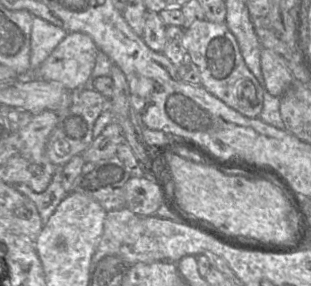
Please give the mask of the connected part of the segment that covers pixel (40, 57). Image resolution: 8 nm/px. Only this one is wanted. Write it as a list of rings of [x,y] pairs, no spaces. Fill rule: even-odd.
[[[40,17],[33,18],[31,30],[30,71],[38,68],[68,32]]]

